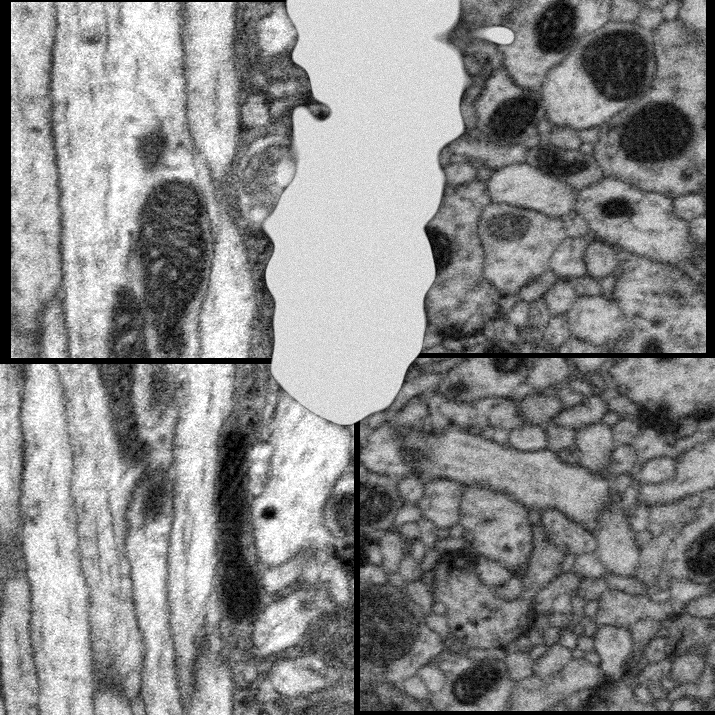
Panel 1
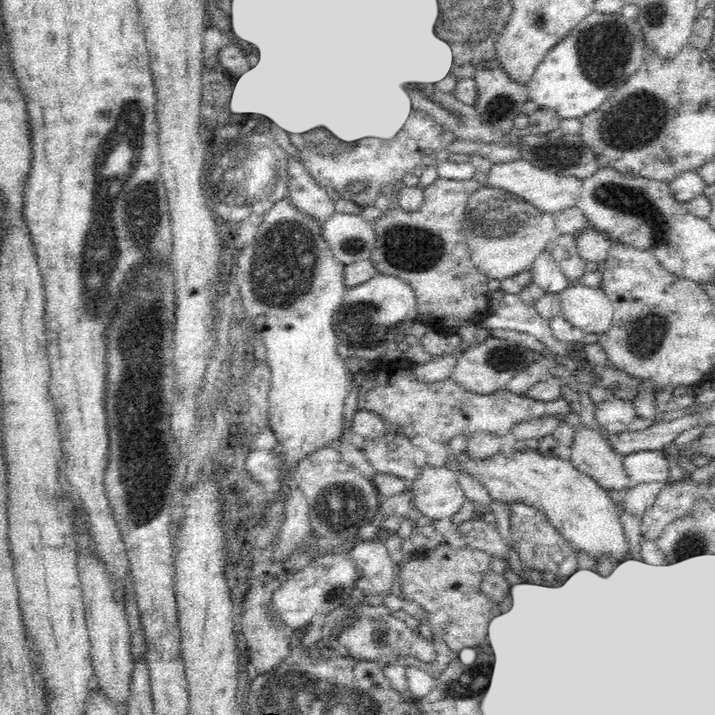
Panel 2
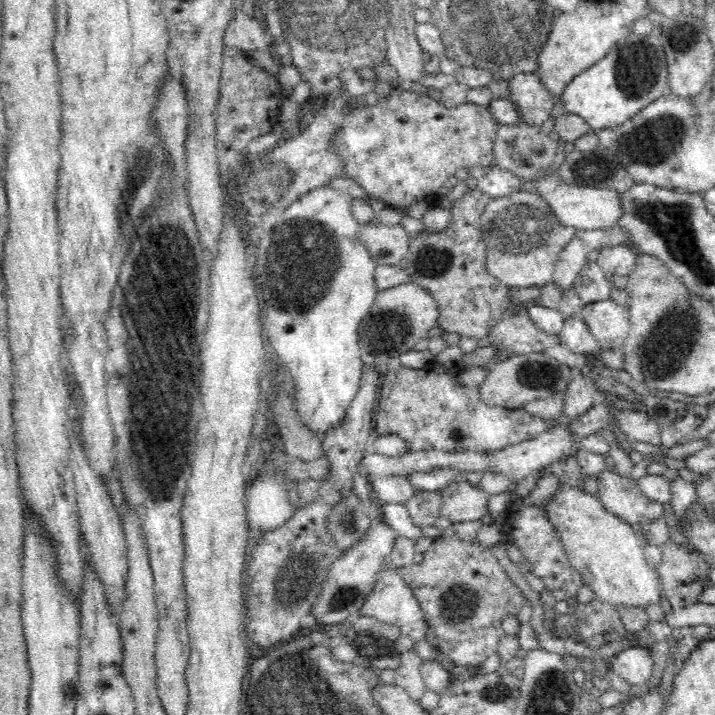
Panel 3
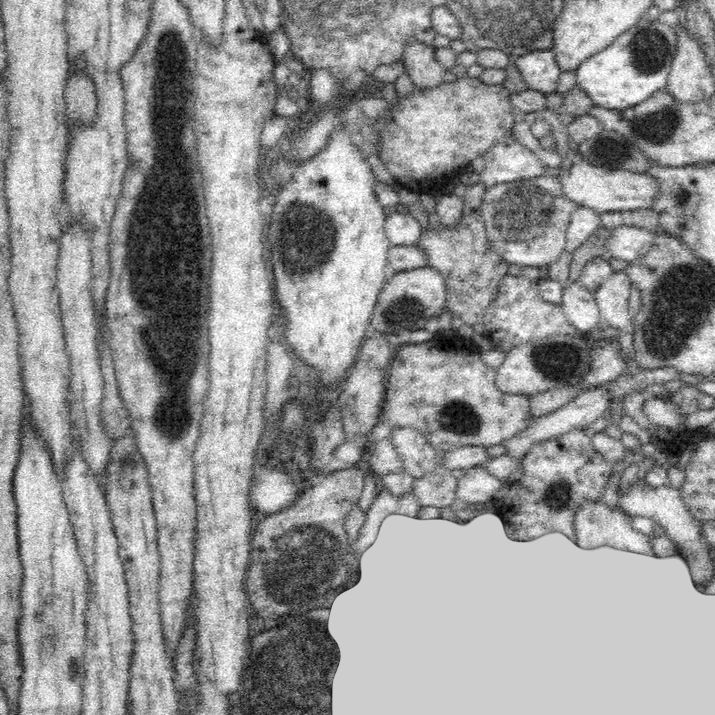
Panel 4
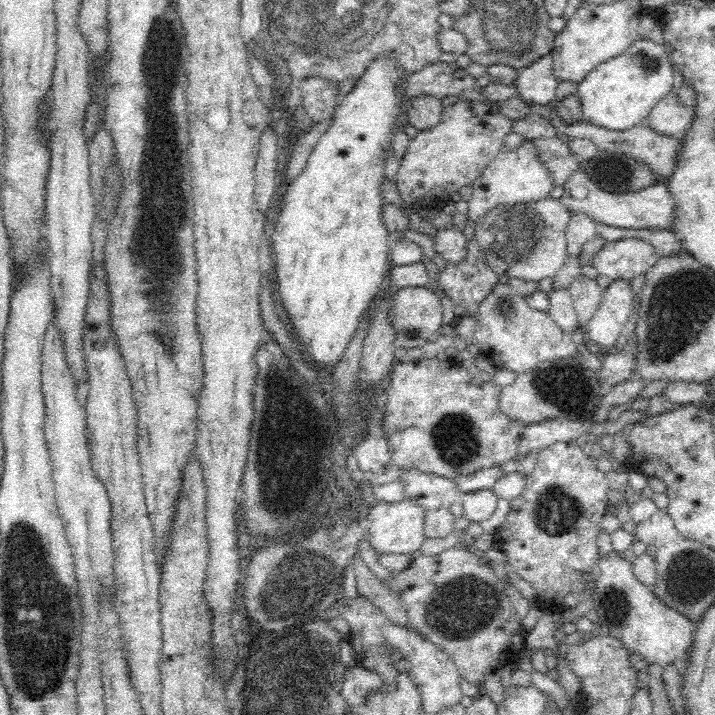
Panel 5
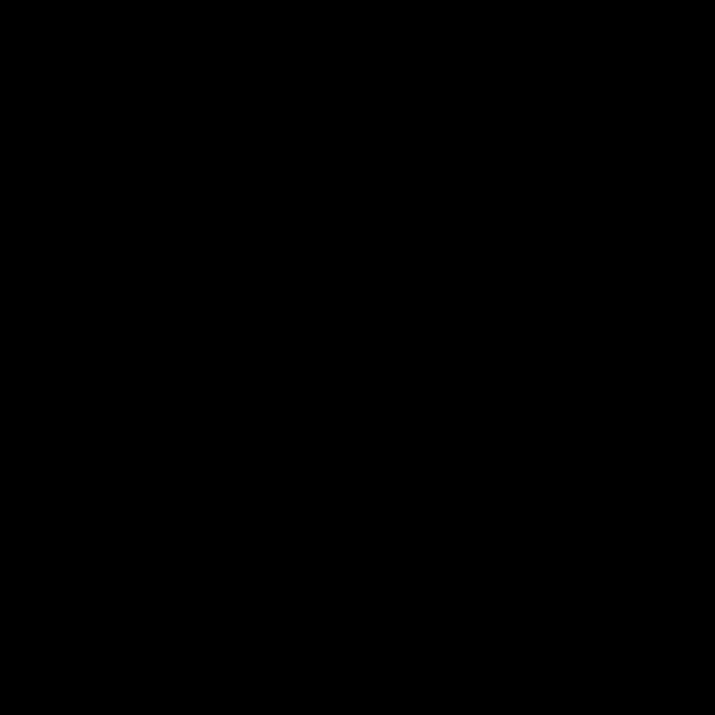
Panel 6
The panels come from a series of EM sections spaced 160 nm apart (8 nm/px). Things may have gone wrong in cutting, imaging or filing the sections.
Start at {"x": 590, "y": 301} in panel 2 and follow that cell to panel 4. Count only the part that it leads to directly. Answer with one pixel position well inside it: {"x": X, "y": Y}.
{"x": 613, "y": 298}

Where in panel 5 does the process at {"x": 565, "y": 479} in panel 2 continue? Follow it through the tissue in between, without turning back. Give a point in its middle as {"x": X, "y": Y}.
{"x": 628, "y": 610}

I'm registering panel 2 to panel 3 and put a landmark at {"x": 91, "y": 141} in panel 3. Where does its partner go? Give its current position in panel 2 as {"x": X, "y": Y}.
{"x": 67, "y": 144}

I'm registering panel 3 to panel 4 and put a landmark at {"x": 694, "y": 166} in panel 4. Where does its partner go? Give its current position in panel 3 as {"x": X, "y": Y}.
{"x": 688, "y": 184}

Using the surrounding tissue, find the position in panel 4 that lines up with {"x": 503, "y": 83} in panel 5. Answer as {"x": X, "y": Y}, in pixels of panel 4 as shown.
{"x": 509, "y": 65}

